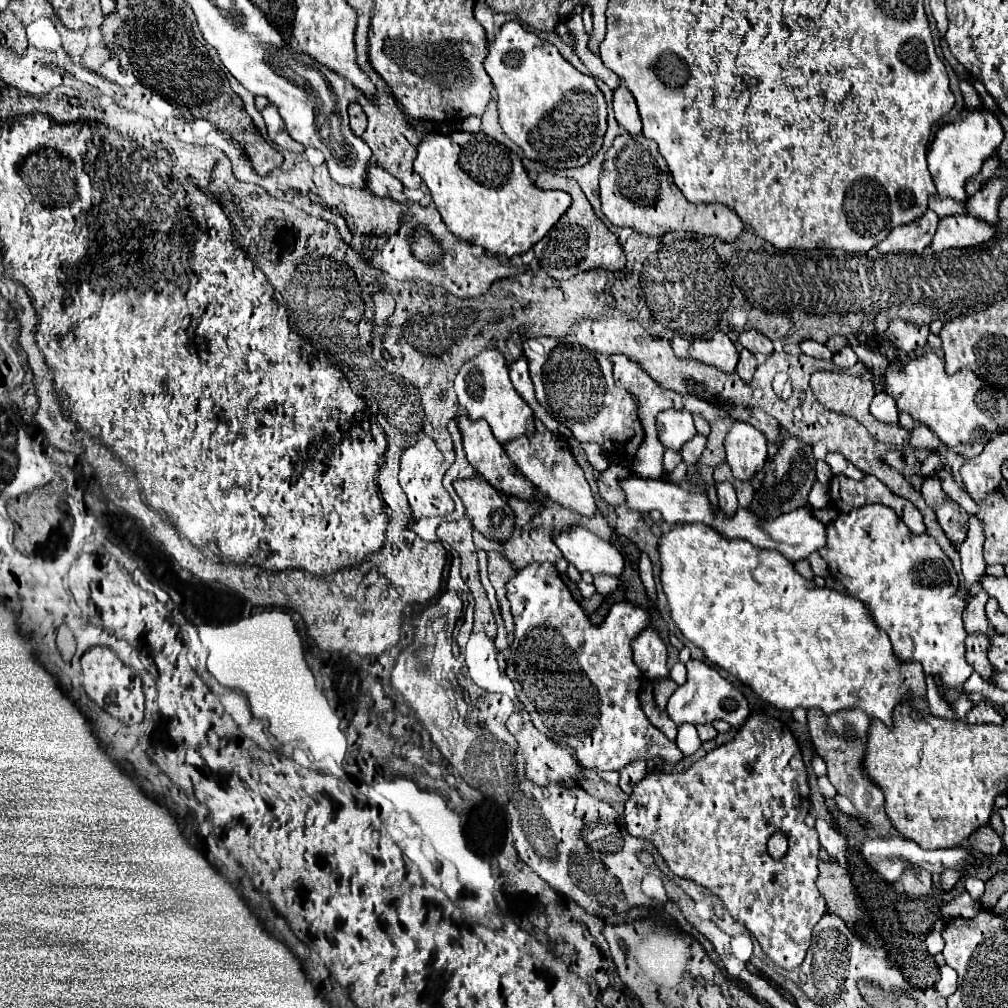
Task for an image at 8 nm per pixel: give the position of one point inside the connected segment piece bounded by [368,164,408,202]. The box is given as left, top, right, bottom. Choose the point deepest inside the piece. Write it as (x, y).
(381, 183)

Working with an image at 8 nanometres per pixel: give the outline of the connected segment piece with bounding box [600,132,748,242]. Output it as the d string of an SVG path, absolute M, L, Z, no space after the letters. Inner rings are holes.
M622 132L606 152L600 174L600 196L602 212L614 226L628 226L646 236L664 236L670 230L686 230L730 242L748 228L740 216L736 216L734 210L726 206L690 204L684 200L682 192L674 188L674 180L670 180L670 168L664 156L658 152L654 140L632 136L628 132Z

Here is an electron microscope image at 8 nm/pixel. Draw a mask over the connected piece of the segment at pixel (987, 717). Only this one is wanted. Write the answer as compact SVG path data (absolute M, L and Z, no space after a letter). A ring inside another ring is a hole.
M980 702L980 704L976 704L976 706L968 712L966 720L968 720L970 724L984 724L984 722L1002 724L1002 722L1004 722L1004 716L998 712L998 708L996 708L994 704L990 704L990 702Z

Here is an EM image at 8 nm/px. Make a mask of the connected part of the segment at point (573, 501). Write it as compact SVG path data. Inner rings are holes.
M536 420L536 434L532 440L528 438L518 438L510 444L504 444L506 454L510 456L510 460L514 462L514 466L544 494L550 496L550 500L562 504L564 508L570 508L582 516L594 516L598 514L596 508L596 500L594 494L584 478L582 468L576 464L568 444L564 438L558 438L556 434L552 434L550 430L546 430L546 426Z

